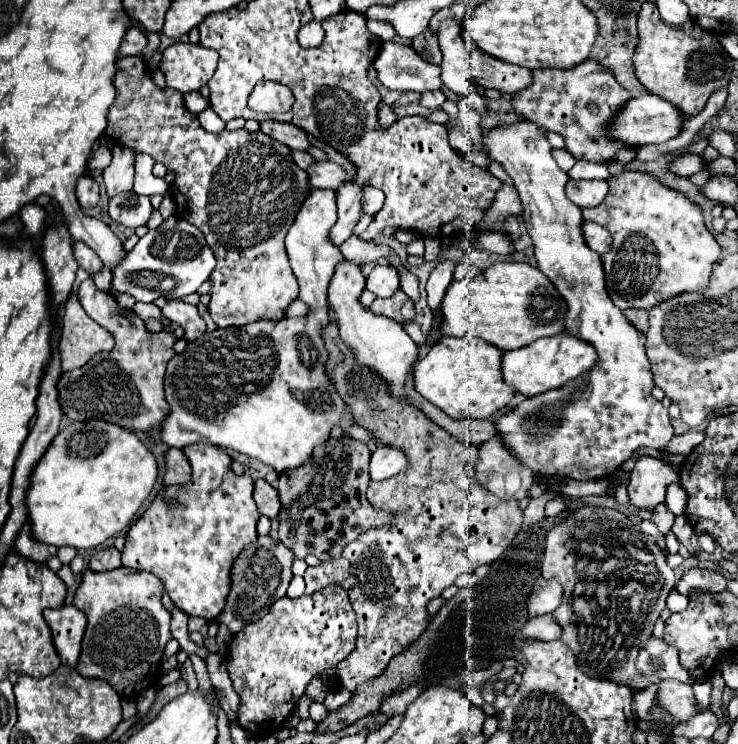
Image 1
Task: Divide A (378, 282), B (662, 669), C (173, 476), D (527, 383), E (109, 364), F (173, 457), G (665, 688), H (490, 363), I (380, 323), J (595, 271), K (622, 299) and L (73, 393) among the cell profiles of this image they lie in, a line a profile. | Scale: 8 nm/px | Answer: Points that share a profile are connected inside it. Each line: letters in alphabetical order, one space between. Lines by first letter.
A
B
C F
D
E L
G
H
I
J
K

